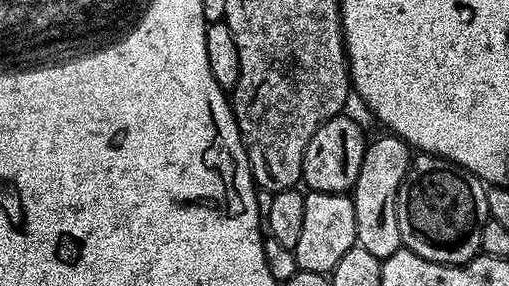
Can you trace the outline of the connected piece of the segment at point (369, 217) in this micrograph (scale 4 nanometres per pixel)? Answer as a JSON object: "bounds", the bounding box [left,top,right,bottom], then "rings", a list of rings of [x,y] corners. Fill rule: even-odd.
{"bounds":[353,133,412,261],"rings":[[[383,133],[380,139],[372,138],[368,142],[365,157],[361,161],[361,173],[353,188],[357,217],[355,238],[358,246],[369,249],[369,253],[373,253],[373,257],[380,261],[401,250],[401,233],[397,229],[397,193],[412,158],[412,148],[408,147],[404,139]]]}

